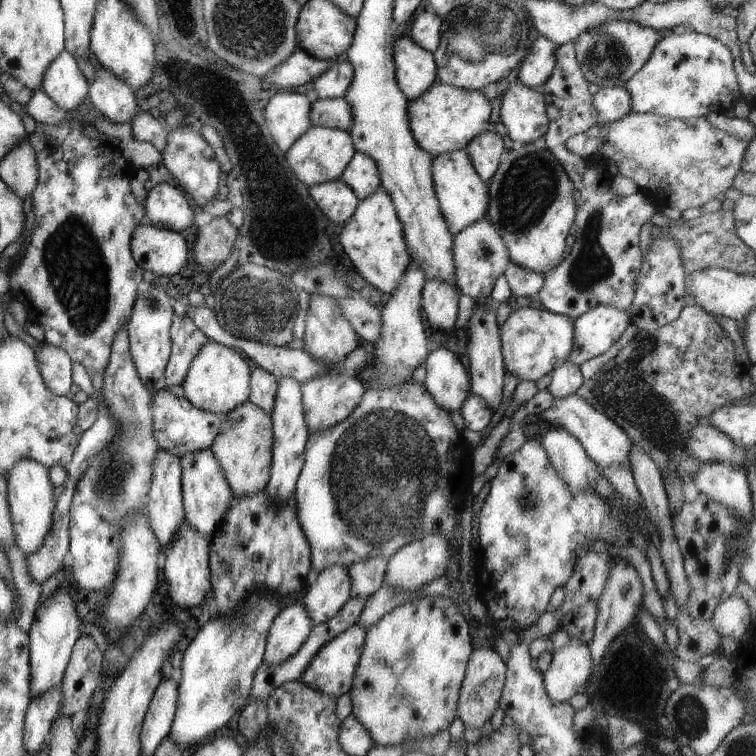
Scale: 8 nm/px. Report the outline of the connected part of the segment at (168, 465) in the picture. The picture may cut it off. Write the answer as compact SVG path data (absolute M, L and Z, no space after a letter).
M158 448L155 458L152 461L152 477L147 491L148 501L146 502L145 514L147 524L153 531L153 536L161 546L161 550L170 542L171 537L178 531L180 524L185 522L182 509L182 492L180 481L179 457L173 456Z

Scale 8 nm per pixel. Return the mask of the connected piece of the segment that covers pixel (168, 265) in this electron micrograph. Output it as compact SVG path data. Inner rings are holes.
M147 221L134 226L128 244L135 264L155 274L174 275L187 262L187 246L175 231L157 228Z

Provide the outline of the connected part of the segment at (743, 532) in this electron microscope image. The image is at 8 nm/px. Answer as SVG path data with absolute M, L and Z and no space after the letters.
M698 493L694 500L684 502L681 510L673 518L673 535L677 542L683 560L685 578L689 585L689 593L685 603L678 607L673 624L677 627L677 646L674 653L682 661L698 661L706 654L714 654L719 650L720 634L713 628L711 617L715 607L735 594L735 584L740 580L740 568L747 558L751 538L749 525L738 519L732 508L723 506L711 500L706 494Z

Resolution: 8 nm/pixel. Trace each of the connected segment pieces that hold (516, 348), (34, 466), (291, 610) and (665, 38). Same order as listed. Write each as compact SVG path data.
M528 302L511 311L498 327L504 372L512 374L518 381L533 382L563 364L571 350L572 324L572 319Z
M19 459L6 476L6 497L14 532L14 544L25 555L34 553L50 531L56 503L48 470L31 459Z
M299 602L281 608L267 633L262 656L264 666L274 667L290 659L300 649L312 626L307 610Z
M687 30L678 35L664 32L653 47L647 62L622 86L629 93L631 112L653 113L680 119L704 117L708 112L723 114L727 110L731 110L740 99L738 78L734 71L733 56L731 56L730 50L710 36Z

